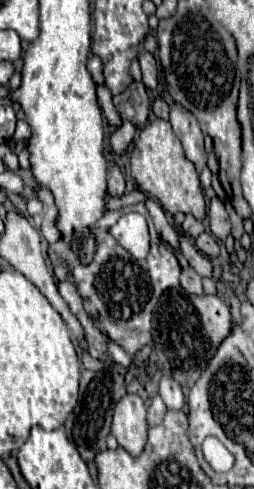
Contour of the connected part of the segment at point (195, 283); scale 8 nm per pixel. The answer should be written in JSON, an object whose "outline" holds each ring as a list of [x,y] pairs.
{"outline":[[[183,268],[183,272],[181,272],[181,286],[183,286],[183,290],[189,292],[189,294],[197,294],[197,296],[203,294],[201,276],[199,276],[193,268]]]}

